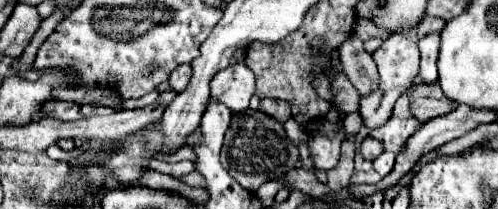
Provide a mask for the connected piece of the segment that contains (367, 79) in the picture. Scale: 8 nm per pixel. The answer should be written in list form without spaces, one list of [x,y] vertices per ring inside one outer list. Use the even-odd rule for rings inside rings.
[[[357,36],[347,38],[339,46],[339,58],[343,62],[343,70],[351,84],[359,90],[361,96],[369,96],[377,90],[379,84],[379,72],[371,58],[371,54],[365,52],[363,42]]]

